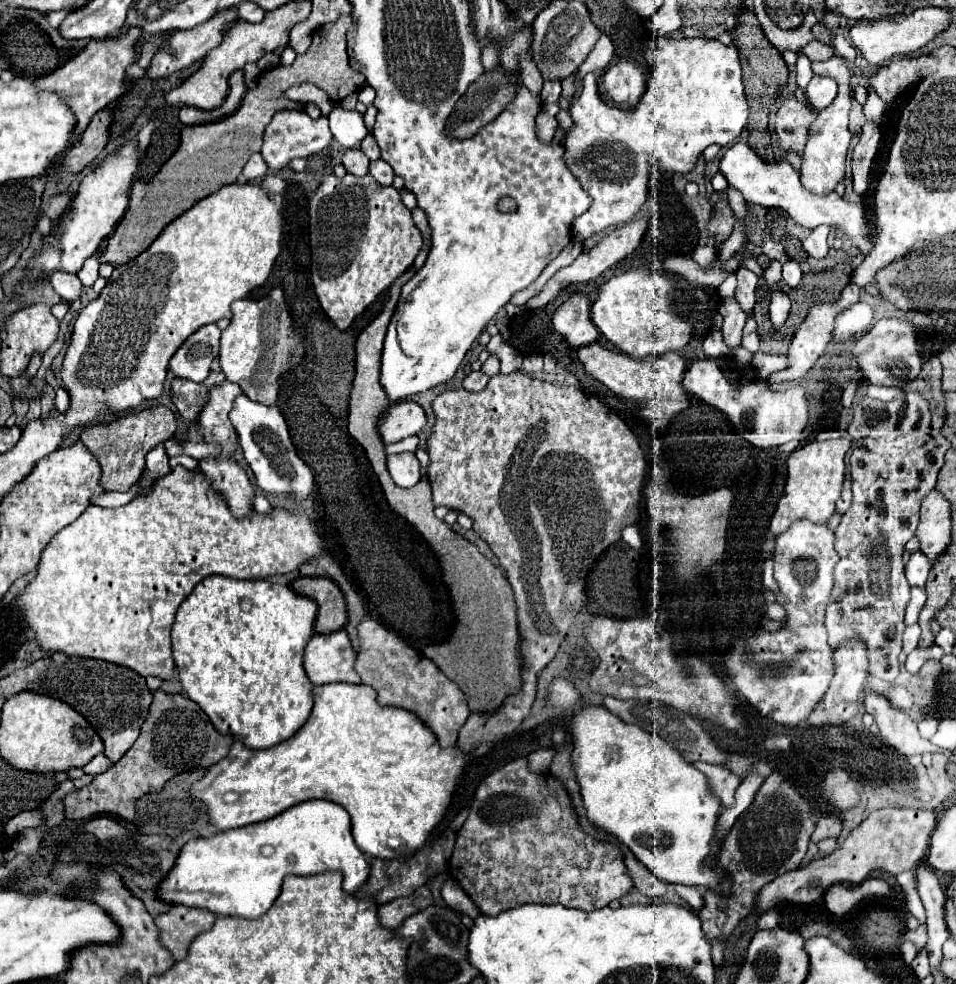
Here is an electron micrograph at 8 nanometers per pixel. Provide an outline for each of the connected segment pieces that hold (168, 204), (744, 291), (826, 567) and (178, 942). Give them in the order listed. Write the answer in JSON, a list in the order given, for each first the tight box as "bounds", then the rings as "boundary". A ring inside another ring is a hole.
[{"bounds":[101,15,365,265],"boundary":[[[343,15],[337,21],[319,27],[313,35],[311,47],[303,55],[297,55],[293,65],[279,65],[271,71],[265,71],[257,83],[257,89],[247,91],[241,107],[229,117],[215,123],[183,127],[181,145],[177,153],[161,167],[161,171],[149,181],[137,179],[133,183],[129,207],[123,219],[119,221],[119,225],[115,227],[115,231],[111,233],[101,261],[109,261],[113,265],[127,263],[129,259],[143,253],[159,237],[159,233],[165,229],[167,223],[171,223],[181,213],[191,209],[199,199],[219,191],[225,185],[237,183],[247,159],[261,149],[263,131],[269,125],[275,111],[283,107],[291,107],[291,109],[303,107],[303,103],[285,99],[281,95],[285,89],[301,83],[313,83],[319,89],[327,91],[333,103],[339,103],[343,97],[355,93],[365,81],[365,77],[363,73],[355,71],[349,65],[347,29],[351,21],[353,19],[349,15]]]},{"bounds":[735,267,755,315],"boundary":[[[739,267],[739,271],[737,271],[737,281],[739,281],[739,285],[737,285],[735,297],[737,297],[739,305],[741,305],[741,309],[743,309],[747,315],[751,315],[753,305],[755,305],[755,275],[753,275],[749,269]]]},{"bounds":[723,519,839,727],"boundary":[[[807,519],[795,521],[785,533],[777,535],[775,547],[775,581],[779,585],[781,595],[785,601],[787,619],[779,631],[765,631],[765,635],[751,635],[741,641],[741,645],[731,647],[723,653],[723,665],[727,669],[727,677],[731,685],[761,713],[761,717],[797,727],[805,721],[817,705],[823,701],[831,679],[835,677],[835,649],[827,643],[827,629],[825,629],[825,609],[829,603],[829,595],[833,589],[833,567],[839,561],[835,551],[835,535],[827,529],[827,525],[815,525]]]},{"bounds":[155,905,215,961],"boundary":[[[177,905],[177,911],[167,911],[155,915],[155,925],[159,925],[159,939],[171,951],[175,961],[187,955],[189,943],[203,931],[211,929],[215,915],[207,909],[195,909],[187,905]]]}]

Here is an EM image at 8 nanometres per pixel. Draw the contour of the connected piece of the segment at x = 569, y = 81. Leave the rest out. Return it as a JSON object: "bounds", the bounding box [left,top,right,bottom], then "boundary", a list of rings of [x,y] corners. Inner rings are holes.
{"bounds":[559,74,577,110],"boundary":[[[577,74],[570,75],[568,78],[562,81],[562,93],[561,93],[561,98],[559,98],[559,104],[561,109],[566,110],[570,106],[570,102],[572,99],[573,94],[575,93],[576,90],[576,79],[577,79]]]}

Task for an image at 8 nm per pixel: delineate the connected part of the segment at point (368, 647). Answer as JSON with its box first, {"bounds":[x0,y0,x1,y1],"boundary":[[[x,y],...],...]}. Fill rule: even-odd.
{"bounds":[355,617,471,749],"boundary":[[[363,617],[357,625],[357,637],[361,641],[361,649],[357,653],[355,671],[359,673],[363,685],[369,685],[377,691],[377,703],[411,711],[435,733],[437,743],[443,749],[453,747],[459,729],[471,715],[461,689],[449,681],[431,659],[417,653],[381,623]]]}

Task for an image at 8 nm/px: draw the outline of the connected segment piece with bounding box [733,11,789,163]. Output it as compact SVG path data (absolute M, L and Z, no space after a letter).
M745 11L739 19L739 27L733 29L733 39L735 39L735 47L739 49L739 59L741 59L741 67L743 67L743 83L745 83L745 95L747 95L747 103L749 103L749 123L747 123L747 131L749 131L749 145L755 153L759 153L761 159L773 163L773 149L771 149L771 135L769 135L769 113L777 101L779 91L787 85L787 77L789 77L789 69L781 57L781 53L767 41L757 17L751 11Z

